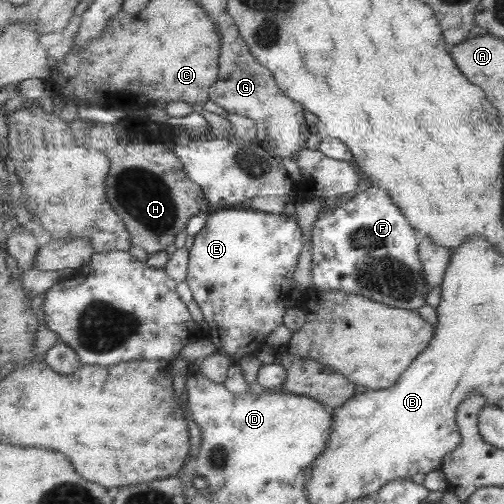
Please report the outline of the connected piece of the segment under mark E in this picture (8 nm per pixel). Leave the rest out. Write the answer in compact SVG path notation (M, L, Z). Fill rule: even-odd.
M229 208L227 210L212 210L206 214L205 226L195 235L194 244L190 248L190 266L188 271L188 277L186 282L194 296L194 301L201 308L204 319L210 327L211 342L215 344L219 353L225 353L235 362L240 362L242 358L249 354L254 354L263 348L266 344L266 339L272 335L272 333L284 325L284 317L290 307L289 301L294 298L293 276L297 272L297 266L299 266L299 256L303 252L303 232L301 232L301 226L297 224L297 218L295 216L287 216L287 214L271 214L271 212L255 211L249 208L235 209Z

